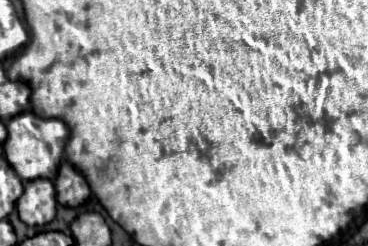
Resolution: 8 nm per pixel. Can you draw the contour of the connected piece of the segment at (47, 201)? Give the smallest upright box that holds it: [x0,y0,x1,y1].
[16,181,56,227]

